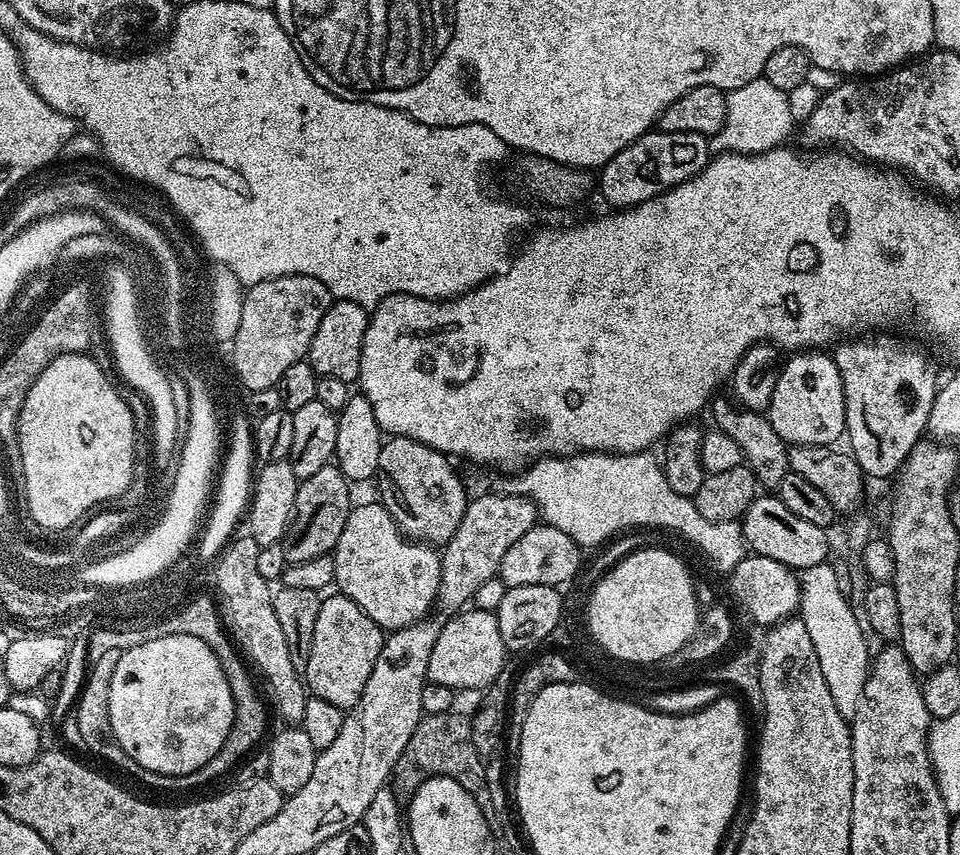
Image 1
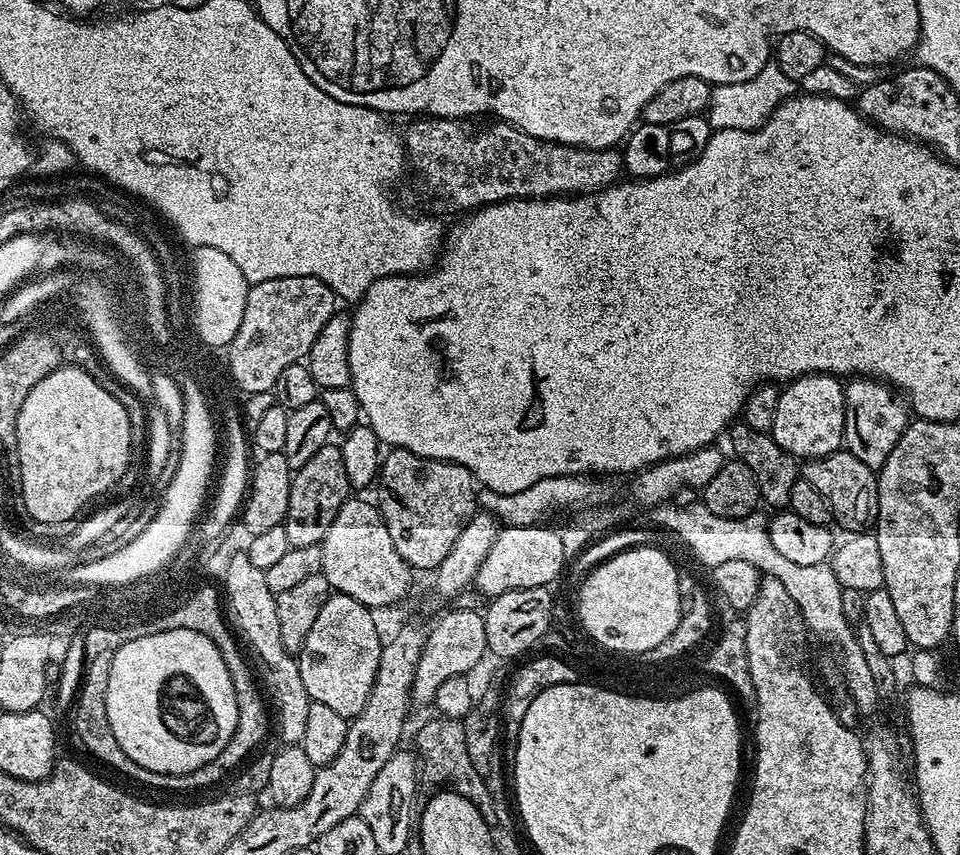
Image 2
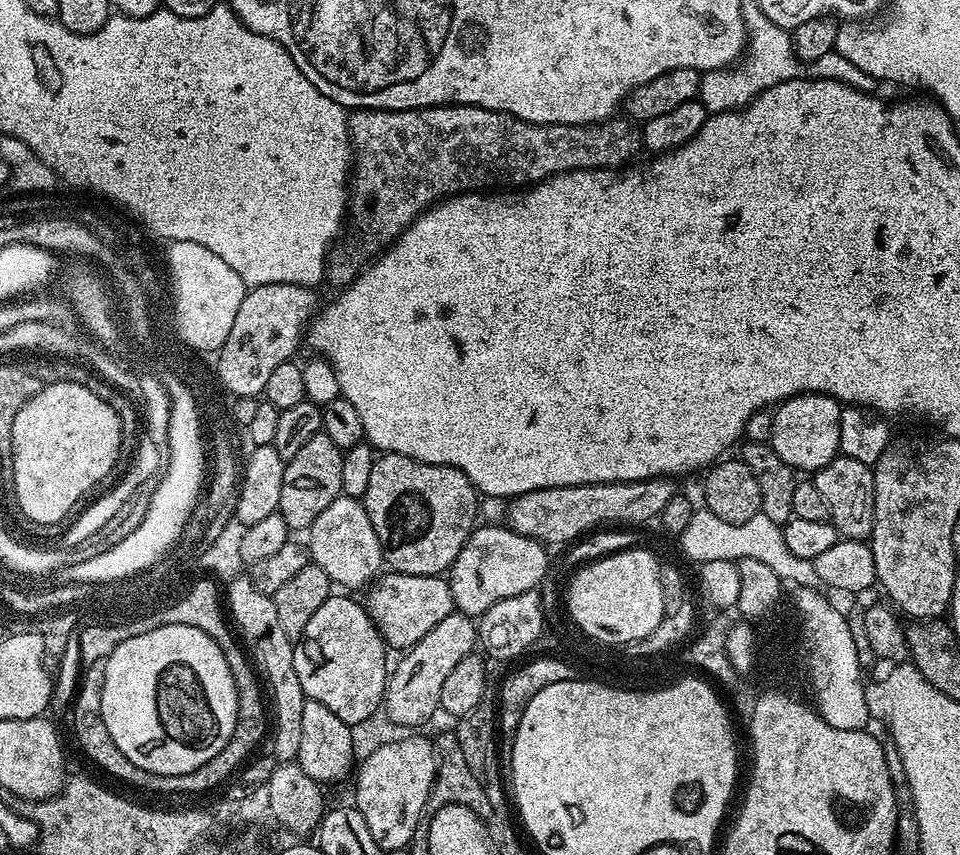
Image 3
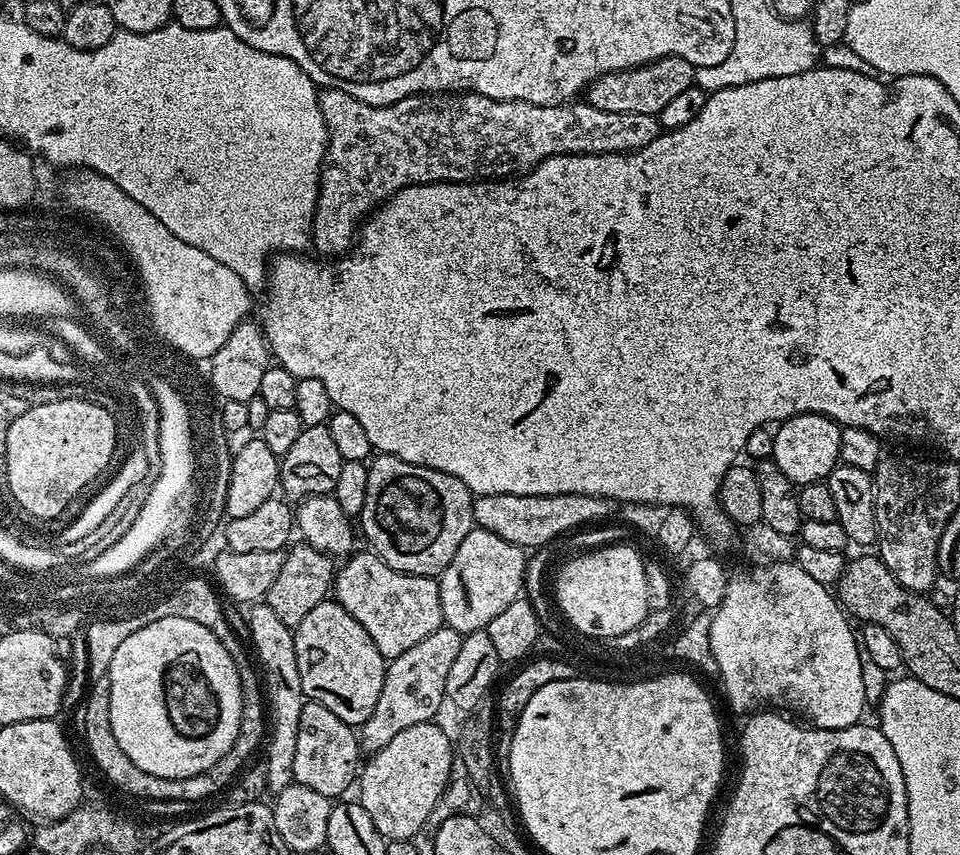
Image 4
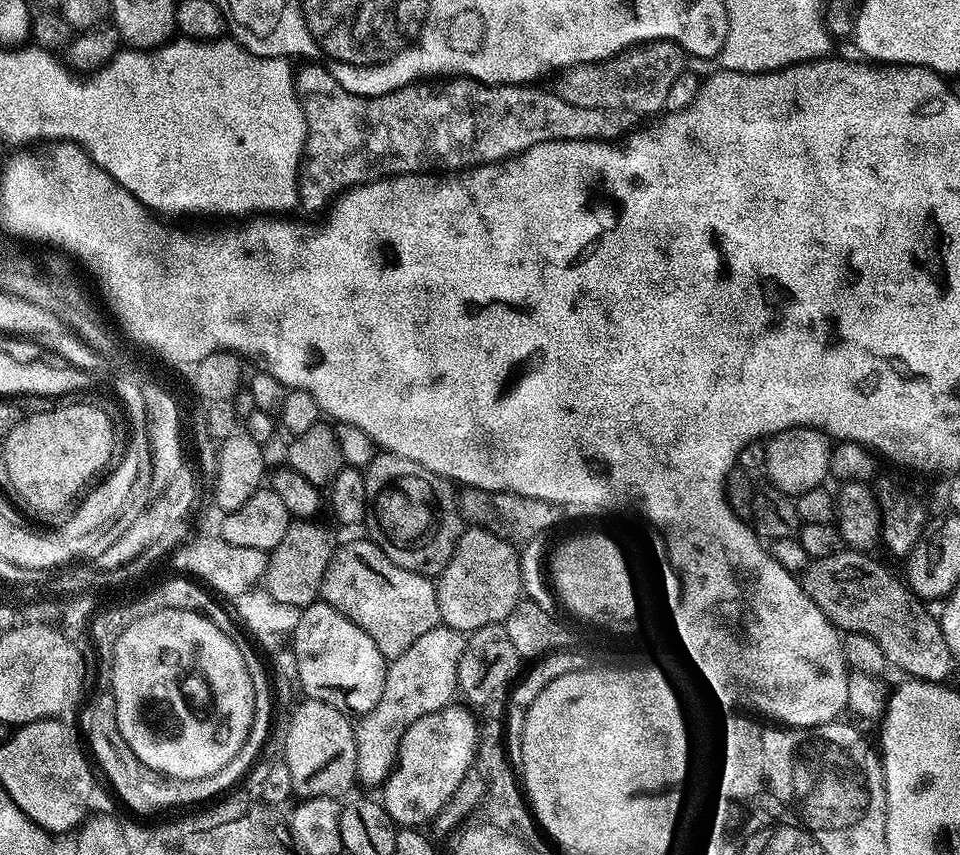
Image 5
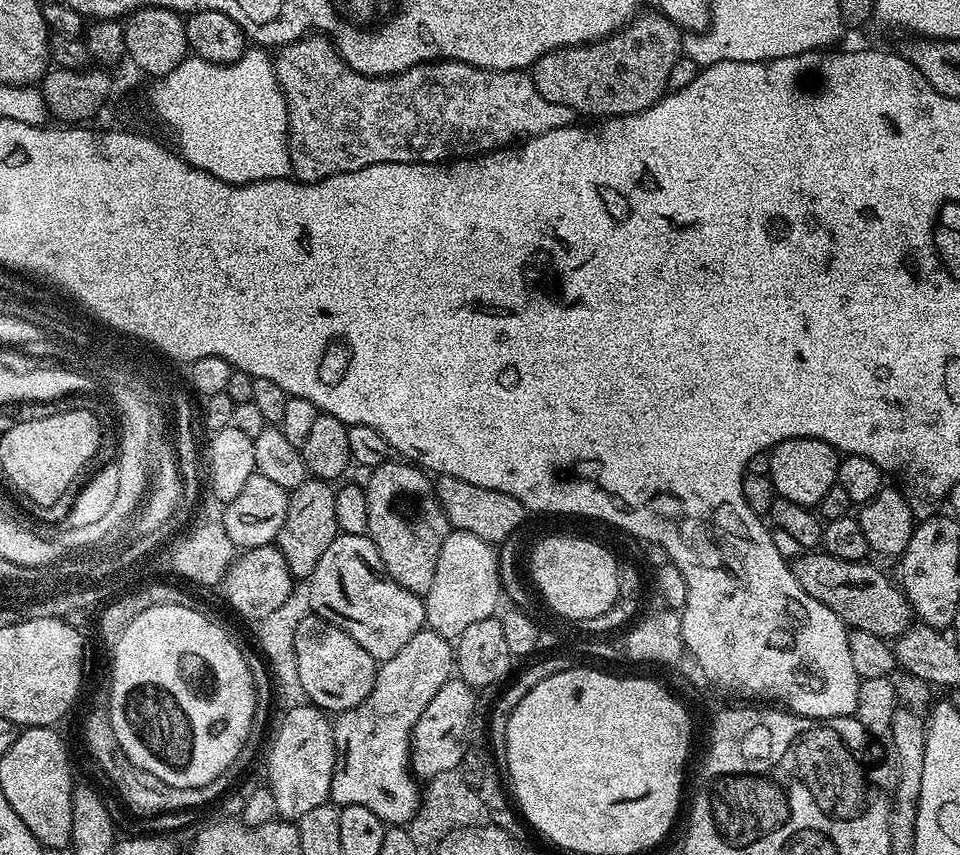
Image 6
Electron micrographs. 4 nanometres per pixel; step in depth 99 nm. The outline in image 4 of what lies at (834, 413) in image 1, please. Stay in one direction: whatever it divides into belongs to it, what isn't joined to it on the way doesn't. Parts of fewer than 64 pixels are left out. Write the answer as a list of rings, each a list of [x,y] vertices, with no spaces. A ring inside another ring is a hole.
[[[813,412],[791,416],[788,420],[781,420],[773,431],[774,450],[770,458],[794,485],[803,486],[827,481],[828,475],[840,463],[840,430],[841,425],[834,423],[829,416]]]

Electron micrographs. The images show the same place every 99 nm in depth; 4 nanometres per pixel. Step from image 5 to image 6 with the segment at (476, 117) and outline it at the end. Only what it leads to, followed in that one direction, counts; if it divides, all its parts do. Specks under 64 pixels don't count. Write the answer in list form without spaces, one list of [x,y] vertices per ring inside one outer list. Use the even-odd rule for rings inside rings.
[[[319,34],[283,45],[275,53],[274,63],[288,111],[291,175],[306,184],[375,164],[438,164],[453,158],[475,158],[530,136],[569,128],[578,120],[578,113],[570,106],[546,102],[524,70],[503,72],[470,66],[461,60],[433,60],[392,76],[363,76],[340,57],[331,40]]]

